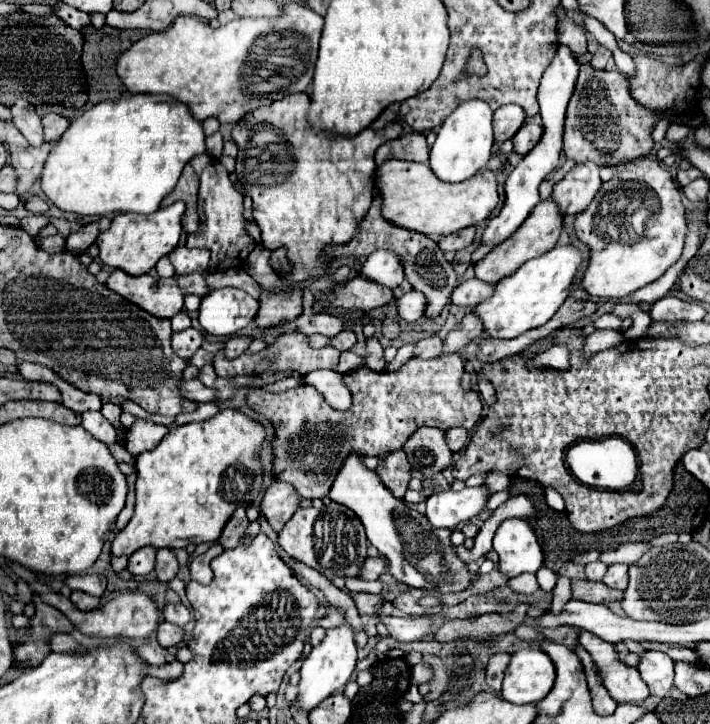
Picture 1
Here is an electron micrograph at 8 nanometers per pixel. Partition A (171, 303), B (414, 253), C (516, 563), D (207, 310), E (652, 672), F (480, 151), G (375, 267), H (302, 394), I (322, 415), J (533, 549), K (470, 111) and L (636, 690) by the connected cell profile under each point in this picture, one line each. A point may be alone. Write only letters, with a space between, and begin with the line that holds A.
A
B
C J
D
E
F K
G
H I
L

